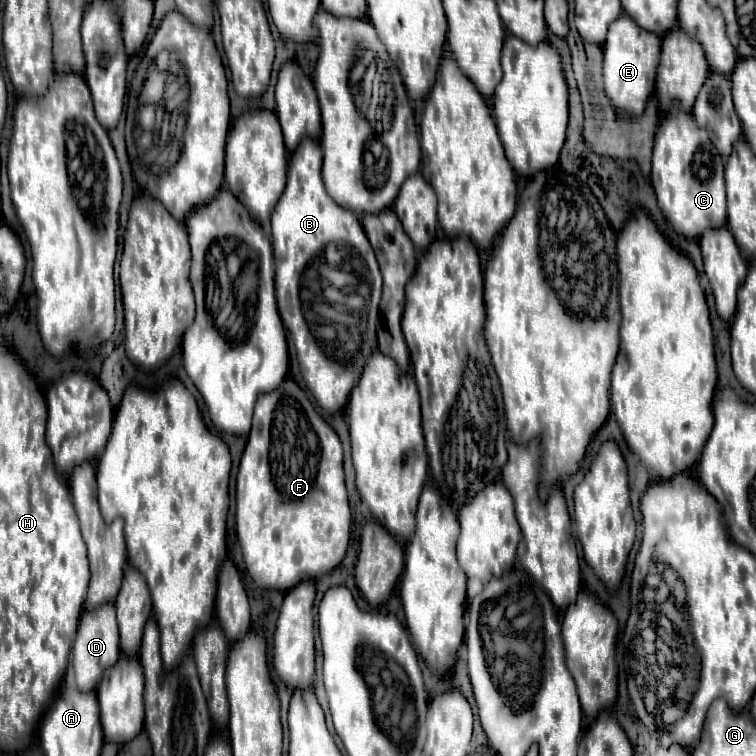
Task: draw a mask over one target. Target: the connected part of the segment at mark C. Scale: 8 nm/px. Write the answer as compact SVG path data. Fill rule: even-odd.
M670 111L660 119L650 179L658 197L658 205L668 217L668 223L688 241L700 239L706 229L718 229L726 225L724 163L708 133L696 127L690 113Z

